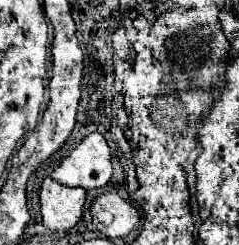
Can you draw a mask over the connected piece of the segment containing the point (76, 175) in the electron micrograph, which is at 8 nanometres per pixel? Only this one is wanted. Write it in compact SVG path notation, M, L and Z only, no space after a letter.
M95 132L85 136L49 176L63 186L99 190L107 186L111 174L113 174L111 150L103 134Z

